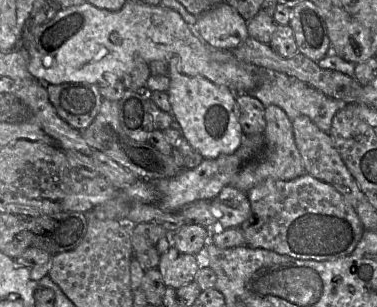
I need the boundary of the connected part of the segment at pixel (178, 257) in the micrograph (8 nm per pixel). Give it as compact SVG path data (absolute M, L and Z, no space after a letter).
M171 246L160 255L158 270L166 287L178 289L195 280L196 273L201 266L199 256L179 251Z

